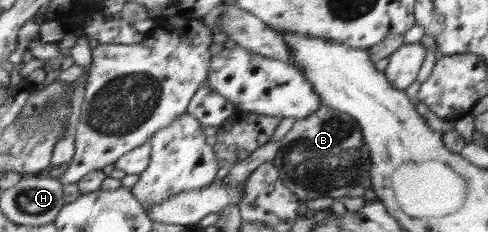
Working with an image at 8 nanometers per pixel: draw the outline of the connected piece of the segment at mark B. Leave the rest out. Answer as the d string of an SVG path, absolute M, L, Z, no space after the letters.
M321 106L316 113L304 117L304 119L294 121L292 128L280 140L280 149L271 162L282 173L283 183L297 196L302 207L306 207L306 201L310 201L310 199L328 197L336 200L343 198L357 185L367 184L370 180L370 169L372 169L370 150L364 144L362 130L360 130L357 120L351 115L325 106Z

